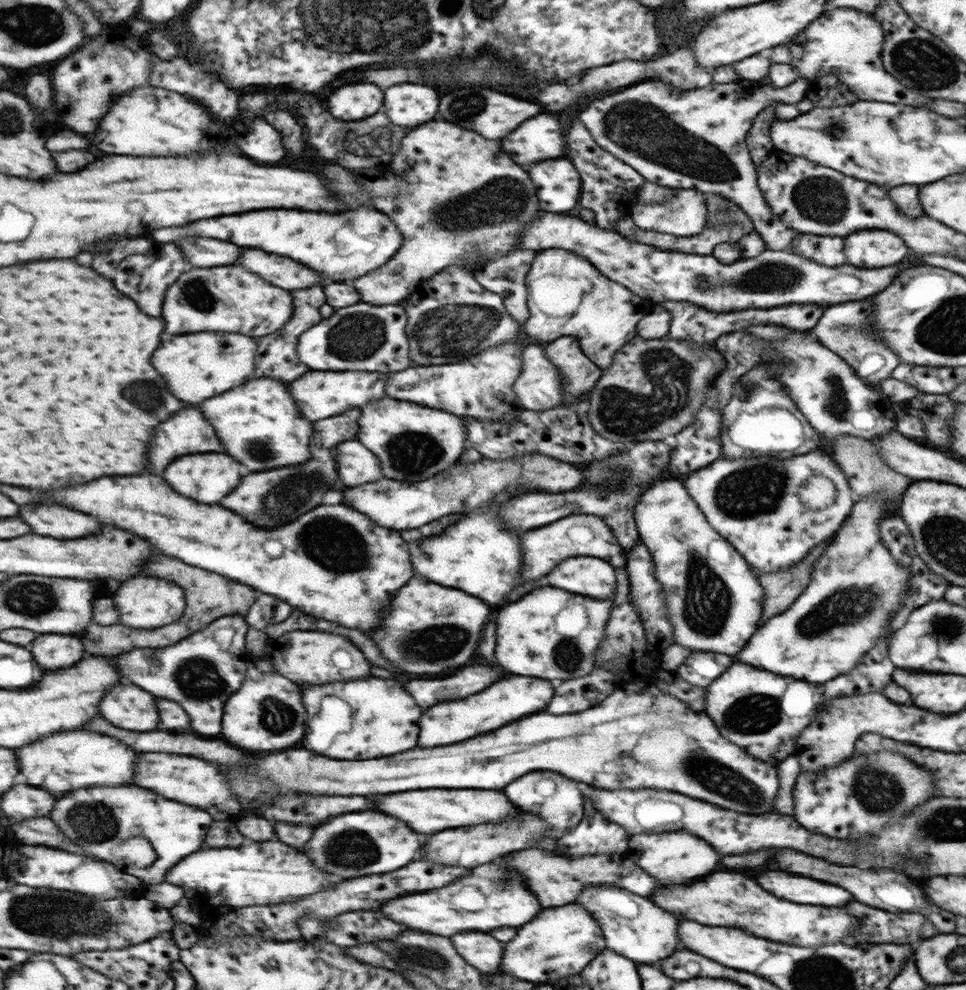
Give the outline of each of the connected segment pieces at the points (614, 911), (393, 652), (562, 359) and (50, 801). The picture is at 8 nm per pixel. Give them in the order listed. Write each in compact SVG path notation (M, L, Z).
M599 885L588 886L574 900L574 903L589 909L598 924L601 925L605 950L616 952L619 956L627 957L629 960L641 964L661 962L661 958L679 950L677 940L675 940L675 936L677 936L675 928L679 926L681 920L675 920L665 910L659 910L658 905L647 897L637 896L624 888Z
M425 578L411 579L407 588L403 588L403 592L399 591L399 596L395 596L394 600L395 604L391 604L391 608L382 618L382 627L367 635L373 638L387 660L409 674L443 674L451 668L465 666L475 656L479 640L483 636L483 628L491 618L491 606L485 604L481 598L457 588L443 588L441 584L429 582Z
M563 336L545 345L545 355L562 376L562 400L559 406L578 402L578 396L590 391L603 373L594 361L582 352L577 338Z
M27 784L11 788L11 792L1 800L1 808L7 814L13 814L15 820L19 822L35 816L49 816L53 806L55 806L55 796L51 792Z

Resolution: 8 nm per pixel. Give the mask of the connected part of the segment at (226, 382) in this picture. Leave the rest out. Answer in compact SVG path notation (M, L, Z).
M197 332L175 336L173 340L165 340L163 348L155 352L155 368L163 372L163 378L179 400L199 404L253 378L257 371L257 344L257 340L243 333Z

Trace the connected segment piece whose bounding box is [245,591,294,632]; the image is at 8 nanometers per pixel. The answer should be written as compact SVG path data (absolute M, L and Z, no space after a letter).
M256 591L256 601L250 608L246 621L256 630L265 632L270 624L283 622L292 612L293 607L281 602L275 596L269 596L261 591Z

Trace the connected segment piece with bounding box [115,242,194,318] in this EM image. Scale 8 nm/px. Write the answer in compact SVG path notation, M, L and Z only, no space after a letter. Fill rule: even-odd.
M175 242L163 244L161 248L151 248L143 254L134 254L125 258L119 263L117 268L117 276L115 276L115 284L119 284L121 292L127 292L127 296L131 296L133 300L139 300L139 308L143 308L143 312L147 312L149 316L163 316L163 302L165 302L165 292L168 288L177 282L177 279L194 266L183 256L181 248L175 246ZM159 250L159 254L157 254ZM139 282L141 282L141 298L139 298Z

